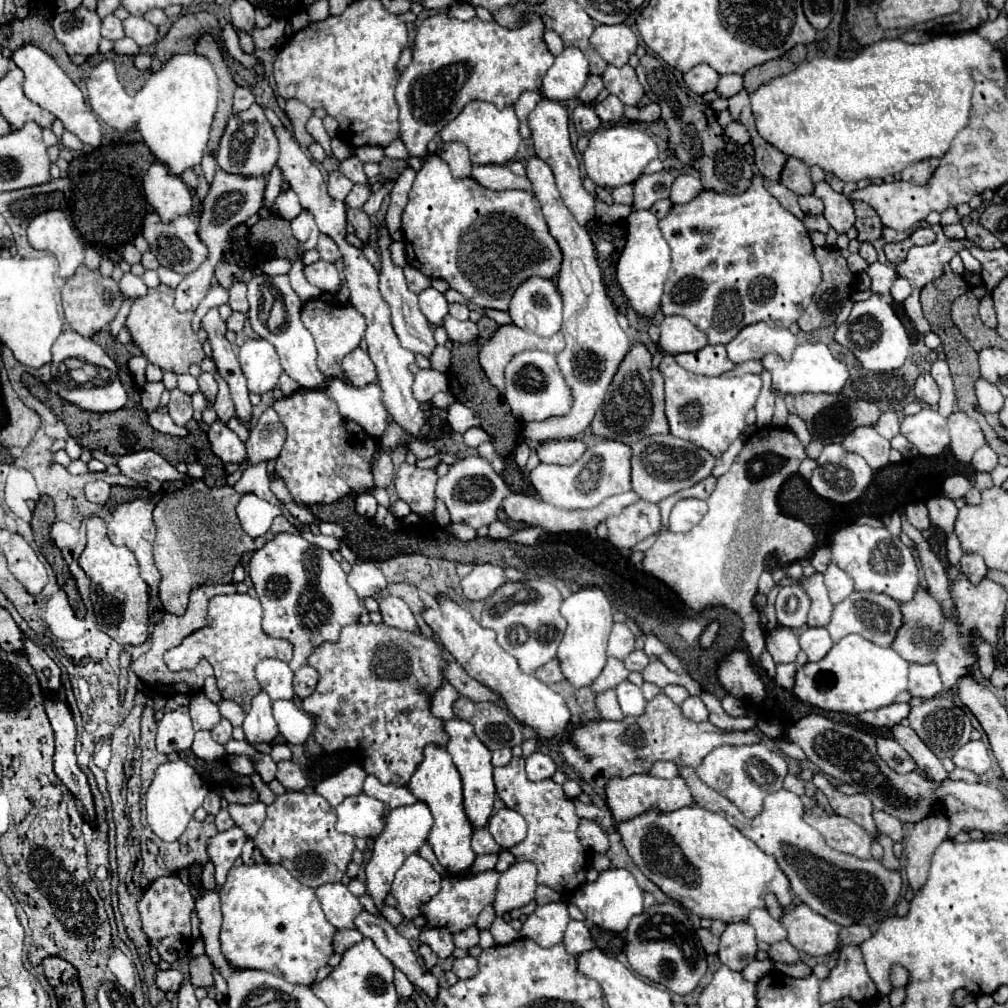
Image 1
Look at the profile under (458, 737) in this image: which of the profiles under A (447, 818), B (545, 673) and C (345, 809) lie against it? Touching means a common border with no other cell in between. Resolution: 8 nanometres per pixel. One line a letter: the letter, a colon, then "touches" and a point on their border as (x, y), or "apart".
A: touches (462, 788)
B: apart
C: apart

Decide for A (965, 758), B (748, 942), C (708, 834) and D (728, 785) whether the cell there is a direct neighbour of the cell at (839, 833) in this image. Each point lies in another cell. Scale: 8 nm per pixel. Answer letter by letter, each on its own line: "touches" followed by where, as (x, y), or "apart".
A: apart
B: apart
C: apart
D: apart

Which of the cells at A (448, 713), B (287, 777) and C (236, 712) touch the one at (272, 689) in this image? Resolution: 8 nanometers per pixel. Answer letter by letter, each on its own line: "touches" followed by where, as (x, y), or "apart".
A: apart
B: apart
C: apart

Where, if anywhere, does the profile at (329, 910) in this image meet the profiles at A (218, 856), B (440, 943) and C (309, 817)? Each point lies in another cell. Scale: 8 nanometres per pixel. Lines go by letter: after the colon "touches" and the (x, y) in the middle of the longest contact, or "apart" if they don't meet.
A: apart
B: apart
C: touches (326, 882)

